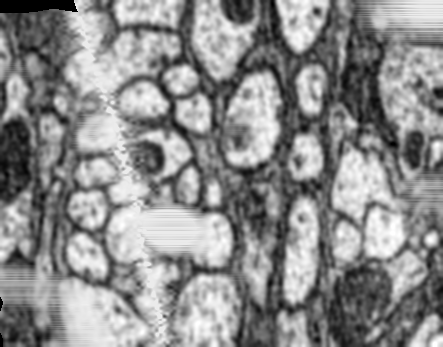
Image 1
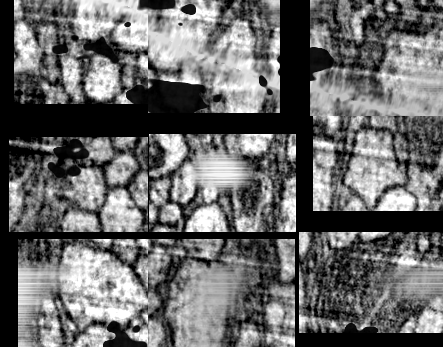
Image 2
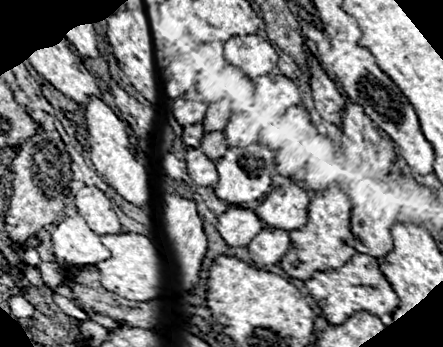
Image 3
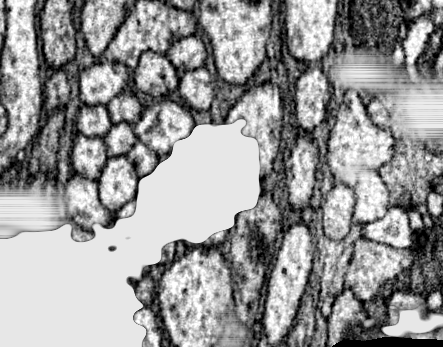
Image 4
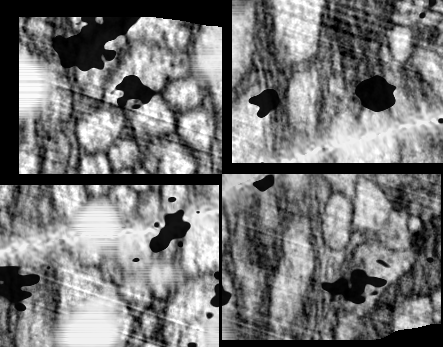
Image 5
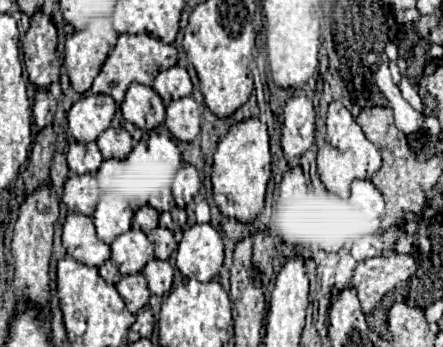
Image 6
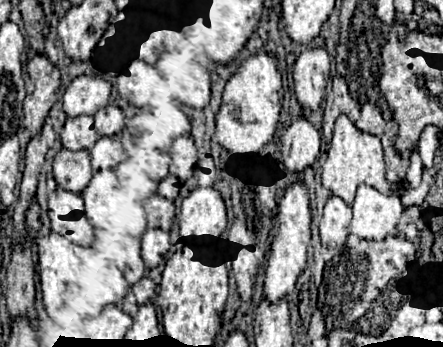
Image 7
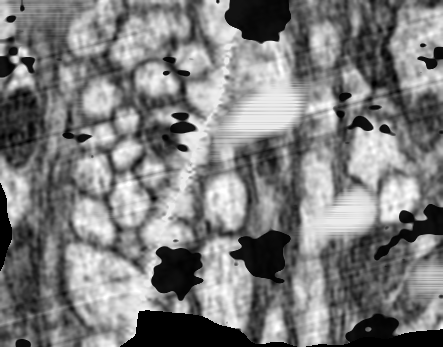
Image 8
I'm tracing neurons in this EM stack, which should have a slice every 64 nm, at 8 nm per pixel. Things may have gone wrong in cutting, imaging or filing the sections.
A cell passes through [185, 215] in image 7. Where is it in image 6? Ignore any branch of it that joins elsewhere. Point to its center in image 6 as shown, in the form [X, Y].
[201, 255]

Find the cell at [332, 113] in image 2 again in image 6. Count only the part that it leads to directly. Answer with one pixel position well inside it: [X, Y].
[293, 188]

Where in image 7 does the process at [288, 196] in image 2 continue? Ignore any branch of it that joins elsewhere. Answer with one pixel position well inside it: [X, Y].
[288, 256]

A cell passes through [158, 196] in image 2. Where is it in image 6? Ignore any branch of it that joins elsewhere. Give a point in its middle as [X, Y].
[161, 199]

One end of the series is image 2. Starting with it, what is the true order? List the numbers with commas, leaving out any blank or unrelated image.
2, 8, 1, 7, 3, 5, 4, 6

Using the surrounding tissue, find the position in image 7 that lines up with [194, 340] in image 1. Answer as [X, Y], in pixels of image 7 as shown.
[178, 309]

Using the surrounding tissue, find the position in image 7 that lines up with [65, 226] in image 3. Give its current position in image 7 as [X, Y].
[367, 229]

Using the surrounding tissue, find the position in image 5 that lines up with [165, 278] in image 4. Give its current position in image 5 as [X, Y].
[168, 314]

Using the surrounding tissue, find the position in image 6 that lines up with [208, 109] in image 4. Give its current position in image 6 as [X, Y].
[197, 134]

